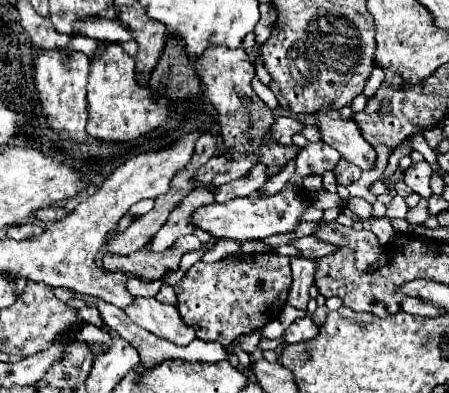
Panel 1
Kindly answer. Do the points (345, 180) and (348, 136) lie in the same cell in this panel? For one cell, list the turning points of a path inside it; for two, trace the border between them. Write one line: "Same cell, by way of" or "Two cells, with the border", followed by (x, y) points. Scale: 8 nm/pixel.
Two cells, with the border (341, 158), (345, 158), (348, 162), (355, 164), (362, 171)

